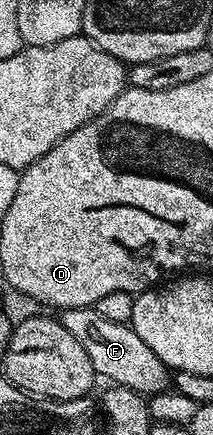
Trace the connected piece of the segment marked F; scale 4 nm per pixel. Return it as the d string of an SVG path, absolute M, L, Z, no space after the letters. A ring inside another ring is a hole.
M90 306L70 308L59 315L60 323L86 348L86 356L90 356L90 364L97 375L109 378L109 383L125 386L134 392L151 396L169 389L170 371L150 347L132 330L131 325L113 324L112 321L98 316L96 309Z

